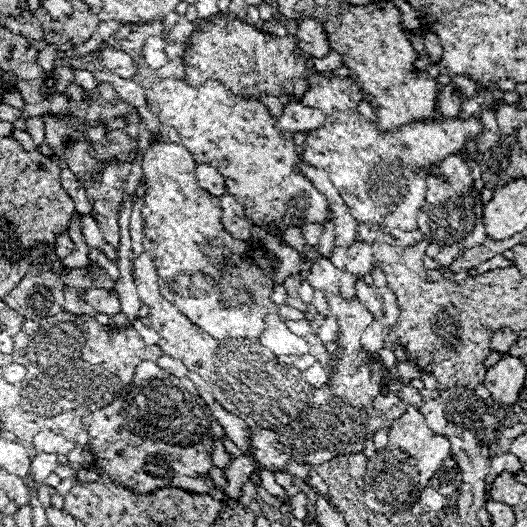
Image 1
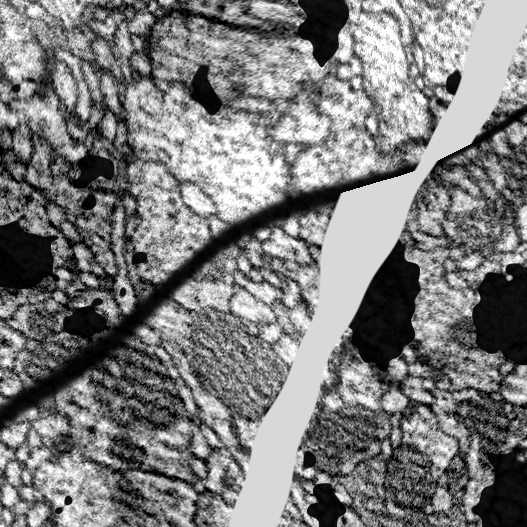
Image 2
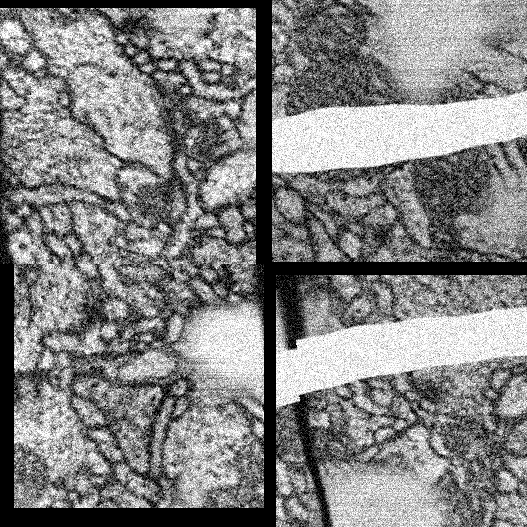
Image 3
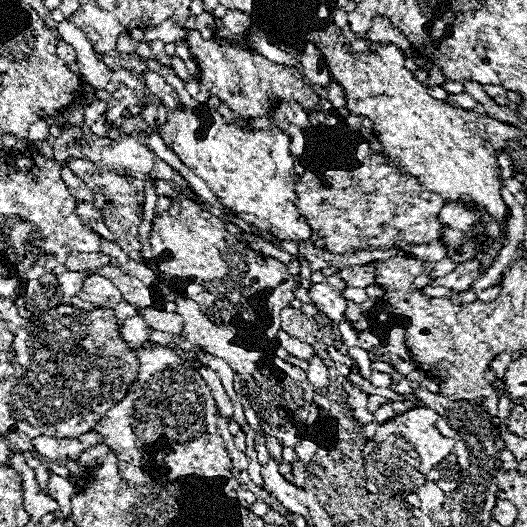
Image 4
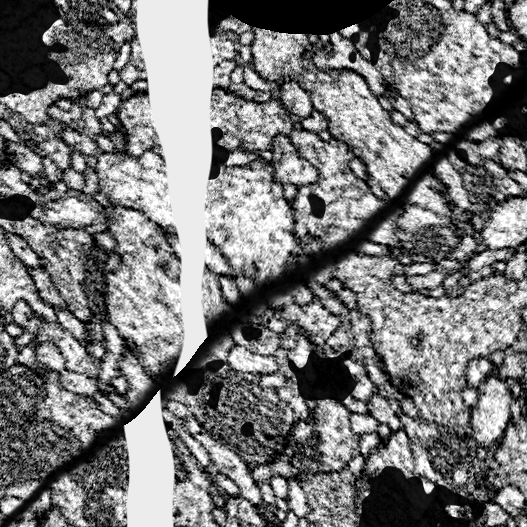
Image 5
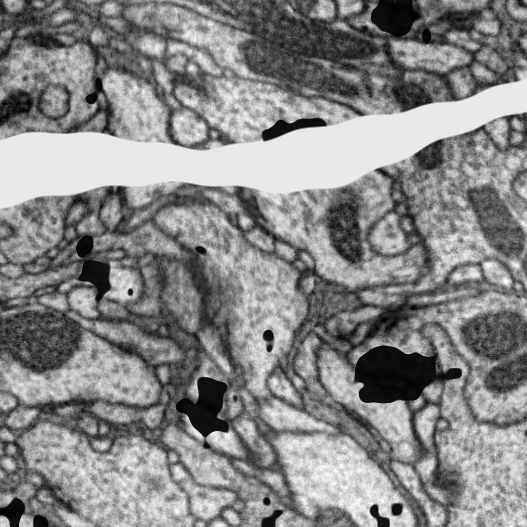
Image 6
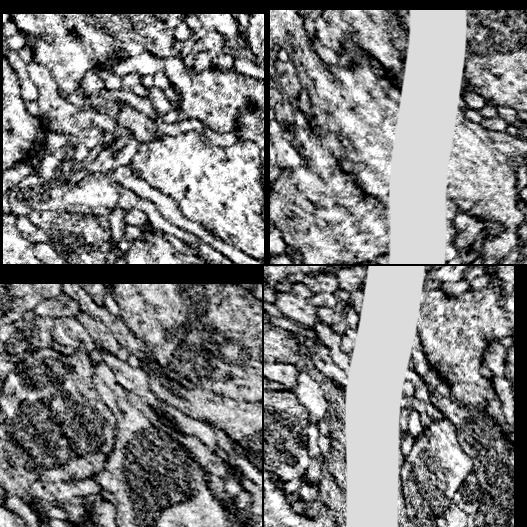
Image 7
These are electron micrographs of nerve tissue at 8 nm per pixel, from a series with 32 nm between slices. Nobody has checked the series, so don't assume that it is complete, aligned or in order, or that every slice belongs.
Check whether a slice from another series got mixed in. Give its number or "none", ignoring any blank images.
6

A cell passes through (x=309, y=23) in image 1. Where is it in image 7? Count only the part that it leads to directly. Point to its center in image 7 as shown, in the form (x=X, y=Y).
(x=287, y=73)

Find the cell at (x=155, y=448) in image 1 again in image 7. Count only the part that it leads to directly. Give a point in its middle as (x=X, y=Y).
(x=156, y=486)

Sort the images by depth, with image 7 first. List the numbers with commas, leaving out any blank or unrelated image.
7, 4, 3, 5, 2, 1

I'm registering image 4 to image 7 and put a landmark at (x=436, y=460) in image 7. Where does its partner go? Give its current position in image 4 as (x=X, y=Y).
(x=411, y=440)

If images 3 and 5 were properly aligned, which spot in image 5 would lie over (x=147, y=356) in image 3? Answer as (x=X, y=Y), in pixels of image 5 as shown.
(x=68, y=202)

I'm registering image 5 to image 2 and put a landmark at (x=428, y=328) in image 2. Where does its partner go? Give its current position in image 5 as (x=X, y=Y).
(x=384, y=339)

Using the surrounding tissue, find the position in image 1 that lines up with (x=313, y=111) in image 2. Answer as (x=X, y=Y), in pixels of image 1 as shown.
(x=303, y=101)

